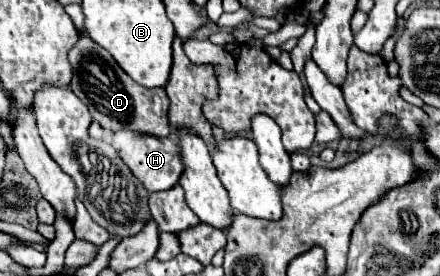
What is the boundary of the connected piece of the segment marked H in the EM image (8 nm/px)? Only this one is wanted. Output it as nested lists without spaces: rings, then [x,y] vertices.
[[[118,131],[118,133],[114,133],[112,145],[150,193],[166,191],[166,189],[174,187],[184,173],[184,163],[180,159],[180,145],[174,137],[156,139],[150,135],[136,135],[134,131]]]

